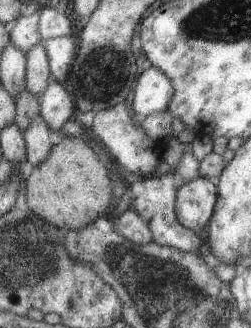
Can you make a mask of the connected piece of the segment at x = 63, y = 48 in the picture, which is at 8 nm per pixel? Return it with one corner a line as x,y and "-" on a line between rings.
59,36
42,41
52,78
65,83
71,70
77,47
69,36

